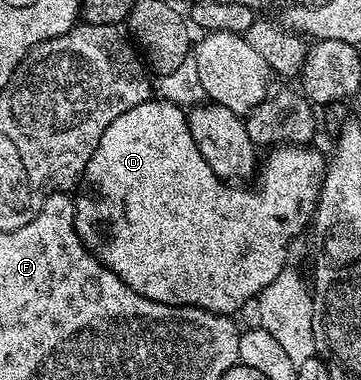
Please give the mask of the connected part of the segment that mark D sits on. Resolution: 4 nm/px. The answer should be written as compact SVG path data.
M153 98L126 110L126 114L118 114L110 126L106 126L106 134L98 142L90 162L86 166L82 183L79 185L80 193L75 193L76 202L76 232L80 235L81 242L89 248L106 267L118 274L130 290L150 298L154 302L163 304L189 304L191 308L201 308L210 312L216 312L220 316L232 316L239 313L240 308L246 302L257 299L264 287L270 286L282 273L284 267L289 263L288 247L292 244L292 239L303 230L308 224L310 217L316 211L316 199L320 196L320 182L326 167L326 156L320 152L315 152L315 147L304 146L299 149L300 156L276 156L273 160L263 161L259 169L260 189L251 192L248 186L233 186L231 183L220 180L214 170L202 158L194 138L190 134L190 126L185 109L179 104L173 104L168 100Z

